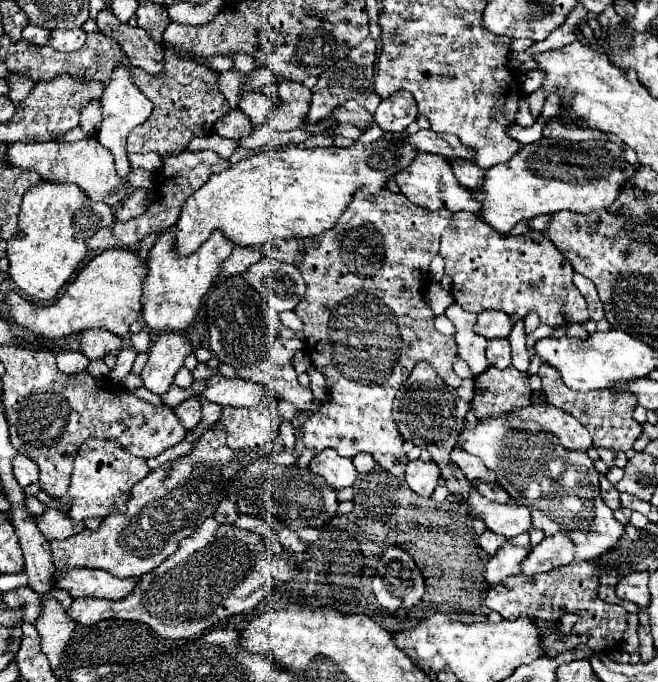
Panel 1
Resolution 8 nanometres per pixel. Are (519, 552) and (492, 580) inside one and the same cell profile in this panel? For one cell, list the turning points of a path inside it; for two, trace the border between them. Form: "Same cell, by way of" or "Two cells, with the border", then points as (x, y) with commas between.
Same cell, by way of (508, 567)

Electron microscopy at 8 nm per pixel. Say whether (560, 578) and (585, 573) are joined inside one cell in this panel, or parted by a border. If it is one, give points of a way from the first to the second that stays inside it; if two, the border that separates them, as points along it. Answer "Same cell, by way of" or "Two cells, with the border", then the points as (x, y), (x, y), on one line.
Same cell, by way of (572, 576)

